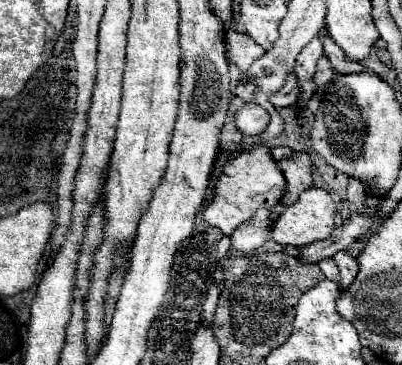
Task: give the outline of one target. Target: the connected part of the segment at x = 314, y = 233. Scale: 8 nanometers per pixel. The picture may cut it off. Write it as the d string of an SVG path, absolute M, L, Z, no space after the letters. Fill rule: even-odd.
M307 189L299 195L299 199L293 205L285 207L283 215L277 217L277 223L271 229L271 239L275 243L295 245L295 247L303 247L313 241L321 241L321 239L329 237L329 233L335 229L335 213L337 213L337 207L327 191Z

